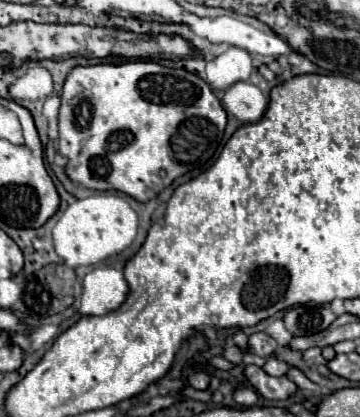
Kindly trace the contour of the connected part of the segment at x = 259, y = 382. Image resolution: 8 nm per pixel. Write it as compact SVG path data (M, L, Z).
M245 366L243 374L249 380L249 384L267 400L287 400L291 394L297 392L297 384L293 380L289 380L287 376L269 376L259 366Z

